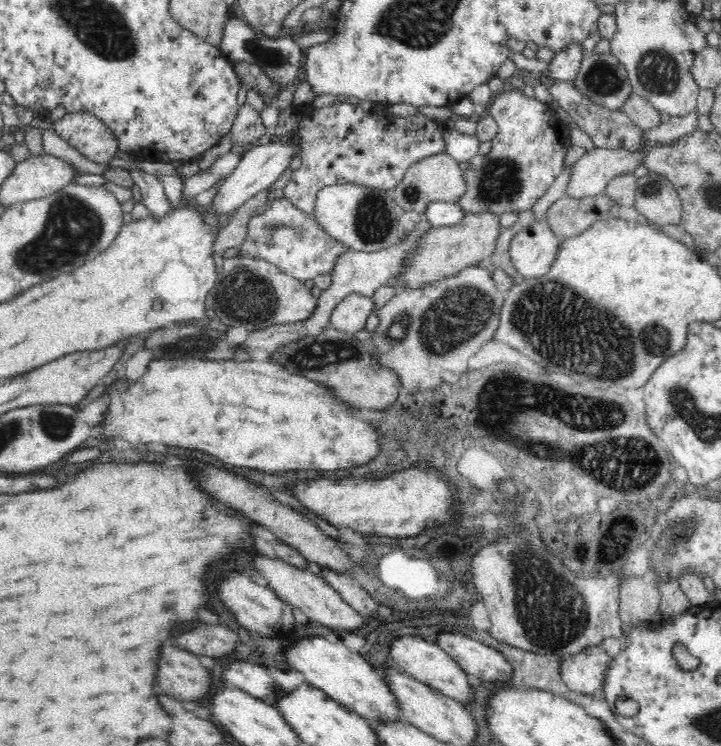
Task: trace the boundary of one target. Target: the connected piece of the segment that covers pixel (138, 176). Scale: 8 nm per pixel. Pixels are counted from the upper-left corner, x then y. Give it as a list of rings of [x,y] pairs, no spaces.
[[[129,171],[134,184],[140,188],[142,196],[141,202],[149,210],[152,216],[166,216],[166,212],[170,212],[170,205],[160,177],[148,174],[144,171]]]

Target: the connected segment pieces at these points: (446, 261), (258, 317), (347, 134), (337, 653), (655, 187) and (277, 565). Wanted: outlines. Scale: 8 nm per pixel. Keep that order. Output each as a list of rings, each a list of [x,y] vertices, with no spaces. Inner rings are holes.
[[[466,214],[458,224],[428,228],[410,268],[396,282],[396,286],[422,288],[430,285],[430,282],[454,276],[463,268],[488,261],[496,250],[496,240],[500,236],[499,222],[500,216],[494,214]]]
[[[247,254],[224,259],[222,270],[210,296],[214,298],[213,308],[222,323],[242,326],[252,331],[264,330],[268,326],[298,322],[312,316],[316,308],[316,297],[303,281],[282,272],[278,266],[262,259],[252,259]]]
[[[343,98],[332,106],[316,110],[306,108],[302,110],[299,128],[293,134],[302,140],[301,166],[292,171],[283,192],[290,204],[307,213],[314,212],[316,194],[324,186],[349,182],[389,192],[398,186],[411,164],[426,156],[446,151],[442,135],[446,128],[443,122],[434,122],[422,113],[408,118],[406,132],[406,122],[404,126],[398,126],[400,116],[394,116],[387,110],[371,109],[366,112],[359,104],[352,105]],[[388,128],[400,128],[402,132],[388,132]]]
[[[318,635],[292,642],[283,651],[286,662],[300,672],[303,681],[323,690],[332,700],[351,708],[371,724],[400,720],[396,696],[385,683],[384,676],[367,661],[363,653],[350,651],[339,639],[329,642]]]
[[[654,172],[636,180],[634,206],[648,222],[680,224],[682,205],[675,186],[665,177]]]
[[[250,556],[250,558],[254,560],[254,568],[266,580],[267,586],[273,589],[284,603],[300,608],[310,621],[320,622],[331,629],[356,630],[358,626],[364,626],[362,622],[365,618],[352,606],[349,606],[331,584],[328,584],[322,577],[318,577],[314,572],[268,556]]]

